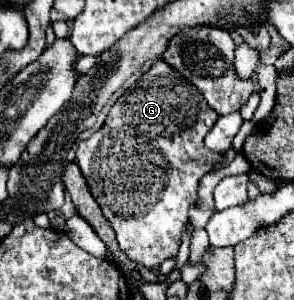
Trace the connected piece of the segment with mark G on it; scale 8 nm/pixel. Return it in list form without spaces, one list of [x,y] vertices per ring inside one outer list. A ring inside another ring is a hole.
[[[159,60],[157,64],[151,66],[149,72],[145,72],[145,74],[113,104],[113,108],[109,110],[109,116],[107,116],[105,124],[103,124],[97,132],[93,132],[89,140],[85,140],[85,142],[79,144],[79,150],[77,150],[77,164],[79,164],[83,176],[85,176],[87,184],[89,184],[89,190],[91,190],[93,198],[97,200],[97,204],[101,206],[105,218],[111,222],[111,226],[113,226],[113,230],[115,230],[115,234],[117,234],[117,244],[119,244],[121,252],[125,252],[125,256],[127,256],[129,260],[133,260],[135,264],[139,264],[139,266],[143,266],[143,268],[157,268],[157,266],[161,266],[163,260],[173,258],[173,256],[177,254],[177,248],[179,248],[179,244],[181,244],[183,226],[185,226],[185,222],[189,220],[189,218],[187,218],[187,210],[189,210],[189,206],[193,206],[195,200],[197,200],[197,186],[199,186],[199,180],[201,180],[203,174],[207,174],[207,172],[213,168],[213,164],[217,164],[217,162],[223,158],[223,156],[211,154],[211,152],[205,150],[205,146],[203,146],[203,138],[205,138],[205,134],[213,128],[213,122],[217,122],[217,118],[219,118],[219,114],[205,102],[203,94],[201,94],[191,82],[189,82],[187,78],[183,78],[177,70],[173,70],[169,64],[165,64],[163,60]]]

